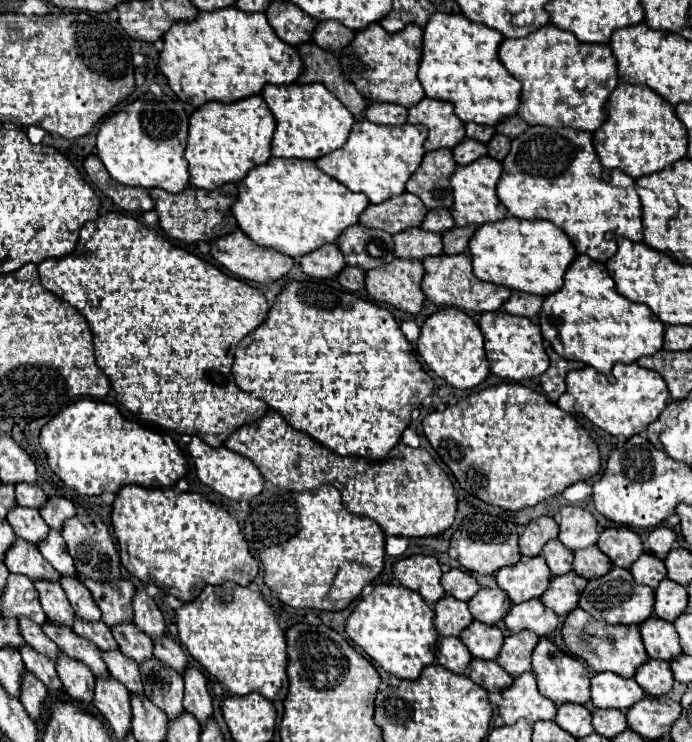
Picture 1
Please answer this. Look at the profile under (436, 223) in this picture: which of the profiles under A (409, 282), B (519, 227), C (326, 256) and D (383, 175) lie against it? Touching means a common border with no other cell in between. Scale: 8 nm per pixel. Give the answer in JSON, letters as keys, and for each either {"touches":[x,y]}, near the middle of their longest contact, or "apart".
{"A":"apart","B":"apart","C":"apart","D":"apart"}

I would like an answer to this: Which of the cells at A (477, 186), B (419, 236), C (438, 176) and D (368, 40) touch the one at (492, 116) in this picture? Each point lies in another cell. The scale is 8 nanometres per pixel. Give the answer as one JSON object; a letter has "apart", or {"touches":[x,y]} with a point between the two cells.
{"A":"apart","B":"apart","C":"apart","D":{"touches":[419,63]}}

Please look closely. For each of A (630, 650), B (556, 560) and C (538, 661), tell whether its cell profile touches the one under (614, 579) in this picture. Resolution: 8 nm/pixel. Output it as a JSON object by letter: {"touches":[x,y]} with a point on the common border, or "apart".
{"A":{"touches":[605,621]},"B":"apart","C":"apart"}

